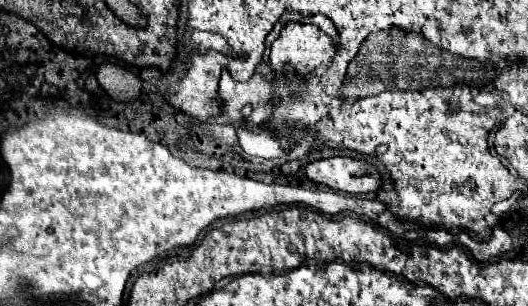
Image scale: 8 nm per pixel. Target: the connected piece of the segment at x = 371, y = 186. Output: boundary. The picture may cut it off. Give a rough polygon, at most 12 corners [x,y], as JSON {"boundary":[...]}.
{"boundary":[[350,157],[312,161],[306,175],[344,193],[372,193],[380,177],[356,175]]}

